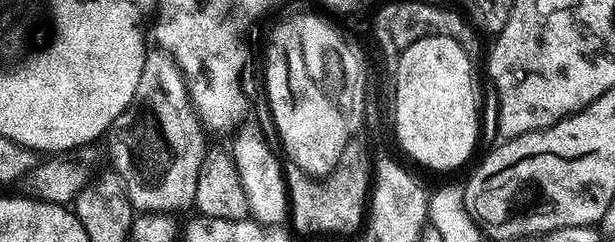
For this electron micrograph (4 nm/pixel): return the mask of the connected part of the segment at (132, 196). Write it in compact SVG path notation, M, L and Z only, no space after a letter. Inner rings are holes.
M160 47L148 50L142 67L140 82L134 91L129 107L111 124L105 134L107 149L111 152L110 168L127 188L127 198L136 210L144 213L172 213L180 211L195 200L197 175L208 151L209 142L203 138L205 126L191 103L186 81L178 63L170 53Z

